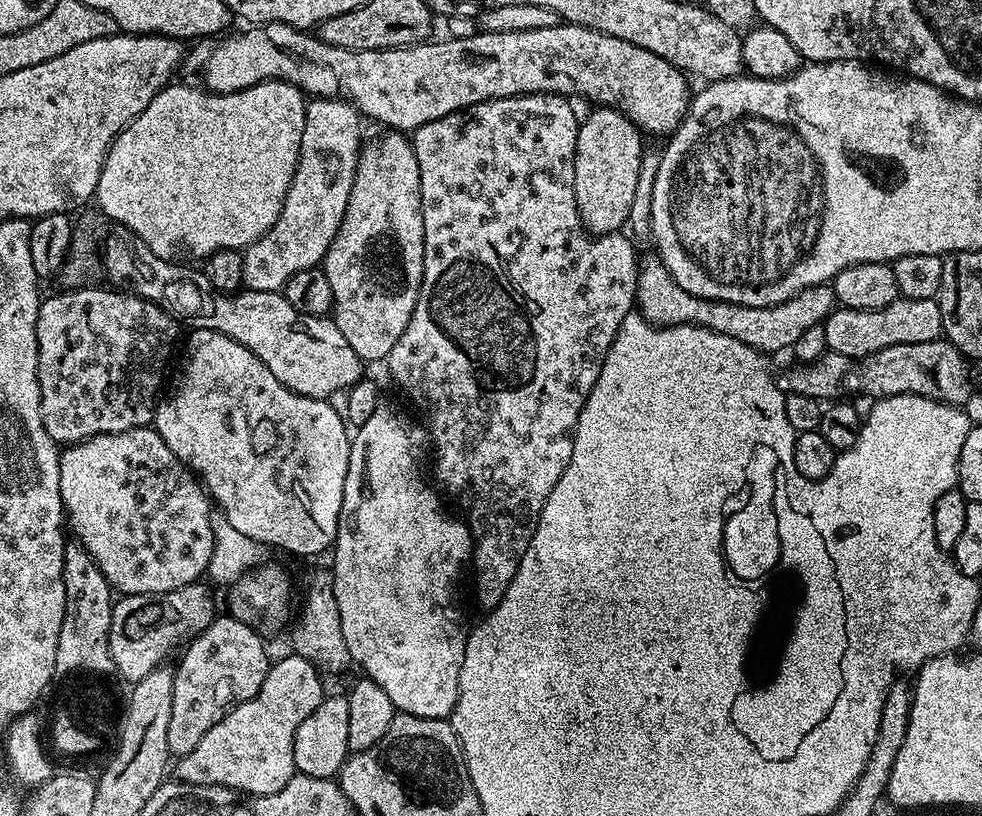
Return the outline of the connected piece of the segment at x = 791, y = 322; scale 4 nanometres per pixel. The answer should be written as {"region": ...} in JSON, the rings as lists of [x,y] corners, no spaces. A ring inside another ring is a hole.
{"region":[[[648,254],[644,257],[639,261],[636,274],[635,307],[645,320],[657,326],[696,324],[699,328],[738,338],[738,342],[761,354],[791,349],[810,326],[823,325],[824,319],[837,307],[836,296],[828,284],[803,288],[797,296],[778,306],[738,306],[721,300],[703,300],[694,294],[686,294],[686,290],[674,282],[659,256]]]}

